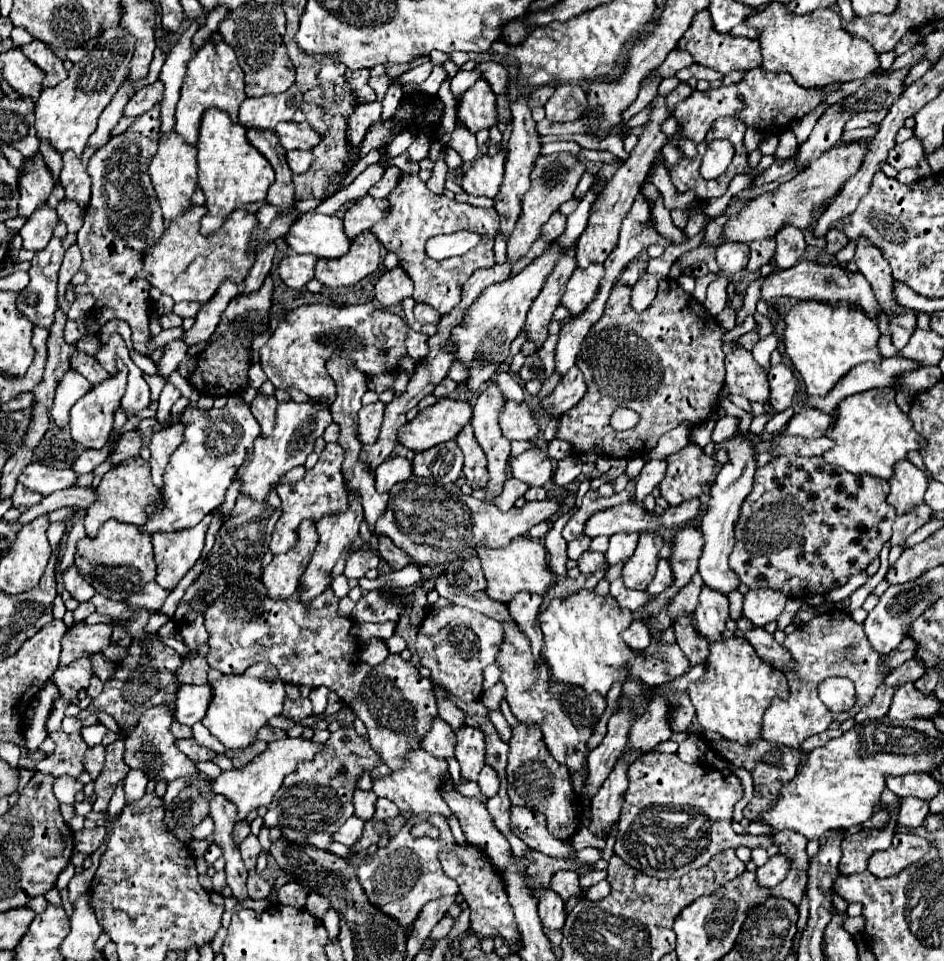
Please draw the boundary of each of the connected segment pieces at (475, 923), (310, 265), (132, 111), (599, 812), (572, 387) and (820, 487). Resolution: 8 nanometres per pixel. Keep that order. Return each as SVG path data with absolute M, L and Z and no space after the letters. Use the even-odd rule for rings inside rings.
M458 845L452 853L442 851L440 863L442 863L444 873L460 885L460 893L466 899L468 907L472 909L470 929L478 937L504 937L508 943L516 945L516 941L520 939L520 933L518 933L518 927L514 921L514 913L512 913L512 907L506 899L504 883L498 877L498 873L494 869L490 869L488 859L478 849L474 849L472 845L466 845L466 847Z
M292 253L280 261L280 277L292 289L302 289L310 279L314 279L314 267L318 257Z
M158 79L134 93L134 97L128 101L128 105L124 109L124 115L138 117L138 115L150 111L154 105L158 105L162 101L162 95L164 95L164 83Z
M640 749L624 751L622 757L616 761L610 777L604 781L602 789L598 789L598 793L592 797L590 831L594 831L594 835L602 837L602 833L608 833L612 823L618 821L620 807L622 807L624 793L626 793L626 785L630 783L628 781L628 769L642 755L644 753Z
M578 365L570 367L570 371L566 373L566 377L560 379L560 383L556 385L556 389L552 391L552 395L542 401L542 413L566 413L568 409L572 409L586 393L586 381L582 377L582 371L578 369Z
M780 455L754 475L750 495L744 499L736 521L736 545L730 553L730 567L750 589L778 589L792 599L808 599L816 593L826 595L862 573L882 551L892 535L896 511L886 503L888 481L870 475L846 473L822 461L822 457Z

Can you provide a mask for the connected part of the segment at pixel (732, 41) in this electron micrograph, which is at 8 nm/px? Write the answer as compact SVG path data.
M702 11L702 13L698 13L698 17L694 17L690 29L686 31L686 37L682 37L682 41L678 41L678 49L688 51L698 65L716 69L722 75L732 73L732 71L748 71L748 69L754 69L754 67L762 65L758 40L745 37L730 37L730 35L716 33L714 27L712 27L708 11Z

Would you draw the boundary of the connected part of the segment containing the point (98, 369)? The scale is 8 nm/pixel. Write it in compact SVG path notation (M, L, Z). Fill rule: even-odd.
M74 351L74 355L70 357L70 365L72 365L72 369L76 369L78 373L82 373L82 375L90 381L92 387L110 377L110 373L106 373L104 367L102 367L94 357L84 355L84 353L80 353L80 351Z

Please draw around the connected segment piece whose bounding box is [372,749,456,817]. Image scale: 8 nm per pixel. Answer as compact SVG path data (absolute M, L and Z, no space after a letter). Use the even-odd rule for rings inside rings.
M424 749L412 751L410 757L406 757L406 765L402 771L392 771L388 777L374 781L372 791L378 797L386 797L392 803L398 805L400 813L404 815L418 815L418 813L440 813L444 817L450 817L450 807L446 805L444 797L442 797L442 787L446 783L452 783L452 787L456 789L452 775L448 771L448 763L442 759L432 757L430 753L426 753Z

